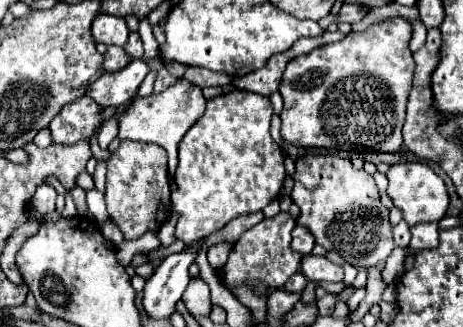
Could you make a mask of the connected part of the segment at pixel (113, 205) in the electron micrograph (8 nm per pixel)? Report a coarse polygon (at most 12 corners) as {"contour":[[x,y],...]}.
{"contour":[[121,141],[107,211],[125,239],[171,215],[167,151]]}

